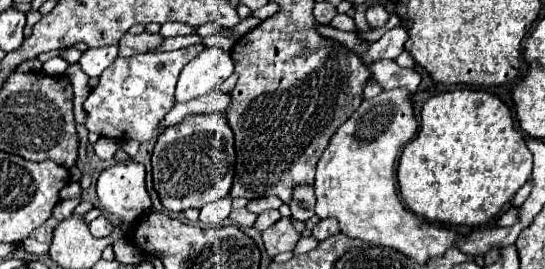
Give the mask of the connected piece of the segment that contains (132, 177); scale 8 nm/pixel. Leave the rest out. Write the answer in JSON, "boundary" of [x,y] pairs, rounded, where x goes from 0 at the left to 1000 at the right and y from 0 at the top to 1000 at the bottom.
{"boundary":[[[233,595],[193,625],[178,669],[178,721],[185,766],[215,796],[222,825],[248,825],[262,781],[277,773],[259,602]]]}

